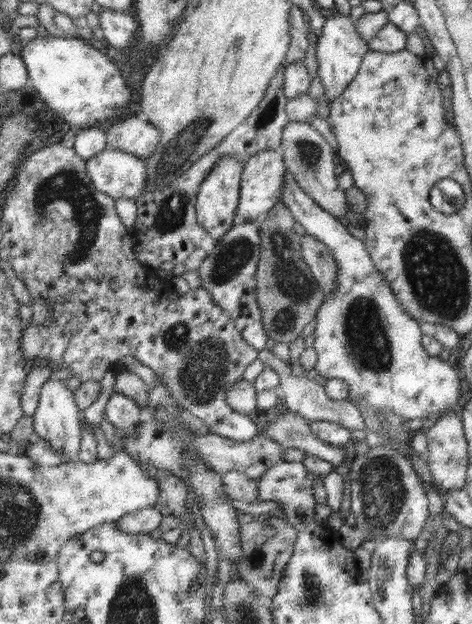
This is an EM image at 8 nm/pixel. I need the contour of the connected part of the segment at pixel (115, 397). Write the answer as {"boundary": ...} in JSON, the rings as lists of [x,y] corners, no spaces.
{"boundary":[[[116,392],[110,396],[105,411],[109,422],[128,434],[131,434],[146,416],[145,410],[139,407],[134,399]]]}

